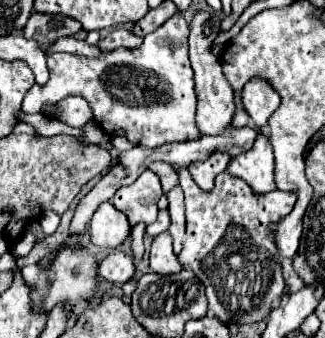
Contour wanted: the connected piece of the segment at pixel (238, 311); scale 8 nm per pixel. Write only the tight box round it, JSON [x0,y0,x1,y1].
[178,168,296,322]

